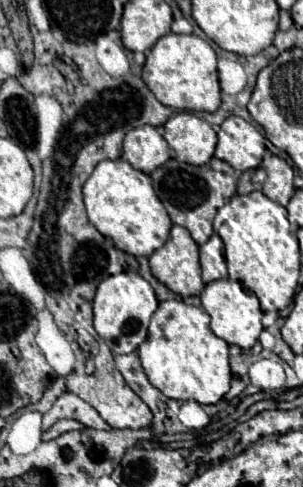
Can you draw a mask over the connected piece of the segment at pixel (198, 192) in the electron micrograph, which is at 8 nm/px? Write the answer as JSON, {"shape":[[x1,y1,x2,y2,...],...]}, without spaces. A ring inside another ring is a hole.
{"shape":[[212,158,208,164,192,166,178,160,168,160,160,168,152,172,154,192,164,204,170,220,182,228,186,228,196,244,204,244,212,234,212,220,216,210,224,206,236,194,236,170,232,170,226,162]]}

